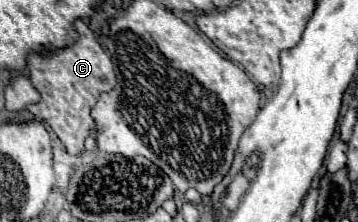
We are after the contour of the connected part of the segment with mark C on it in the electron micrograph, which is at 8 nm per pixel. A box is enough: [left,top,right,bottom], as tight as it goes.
[27,20,117,156]

